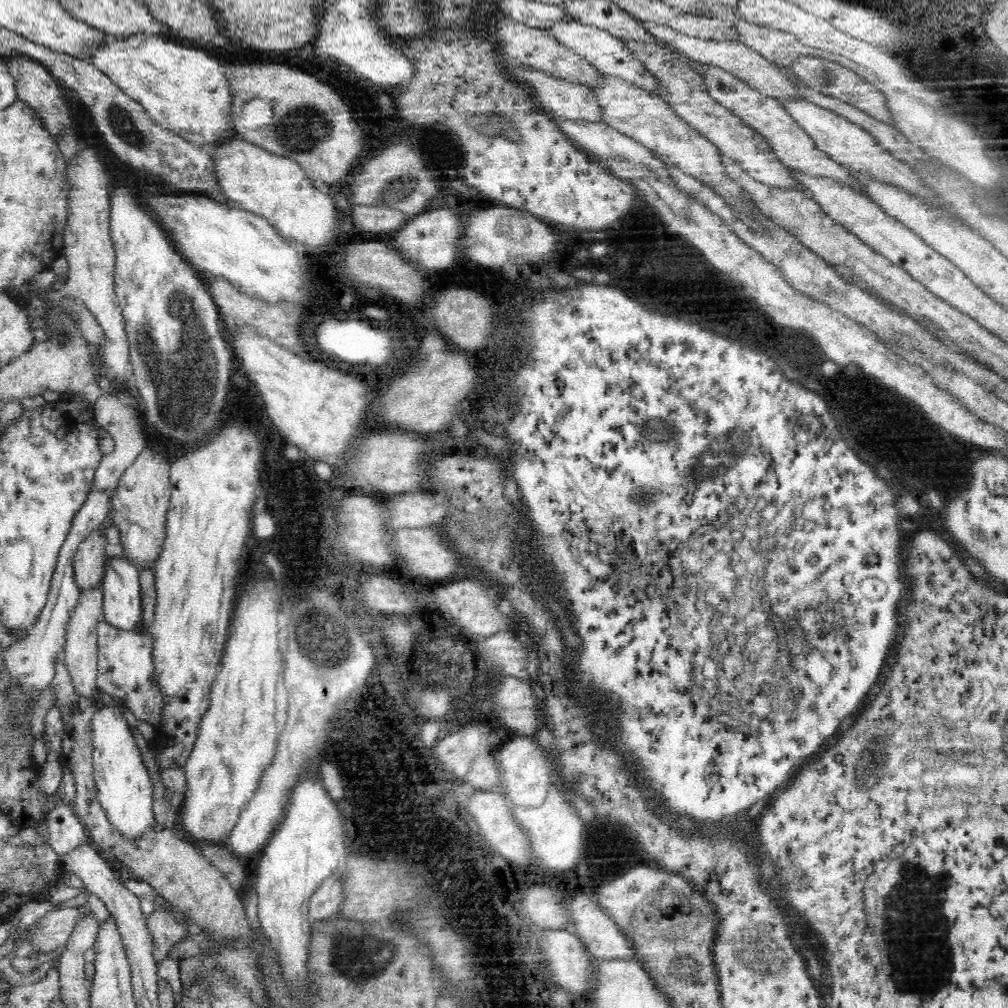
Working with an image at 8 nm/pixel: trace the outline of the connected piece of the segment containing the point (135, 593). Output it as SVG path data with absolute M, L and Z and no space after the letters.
M110 557L103 576L105 621L120 630L138 630L144 614L139 570L126 558Z

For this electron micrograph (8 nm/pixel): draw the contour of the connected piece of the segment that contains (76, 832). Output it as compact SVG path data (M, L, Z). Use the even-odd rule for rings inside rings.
M60 804L45 816L50 829L49 845L58 854L73 849L81 842L89 841L89 832L72 810L72 807Z

